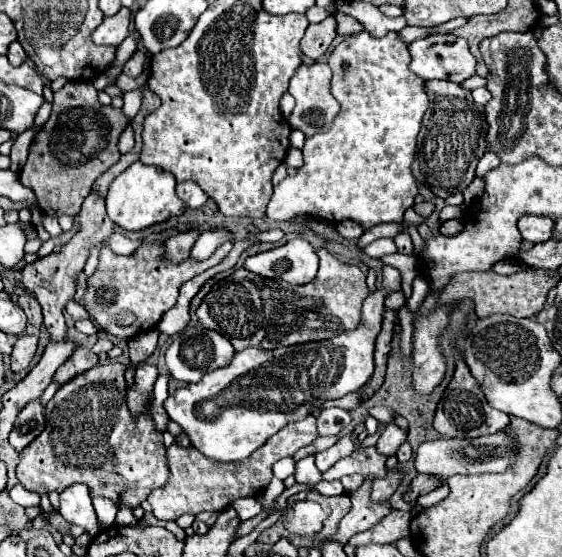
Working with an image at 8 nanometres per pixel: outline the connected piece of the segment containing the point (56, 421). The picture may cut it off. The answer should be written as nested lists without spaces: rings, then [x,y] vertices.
[[[121,363],[97,365],[73,377],[45,405],[45,417],[47,417],[45,431],[21,451],[21,461],[17,465],[19,483],[37,495],[47,495],[51,491],[63,493],[73,483],[85,483],[93,499],[105,497],[117,505],[119,525],[135,525],[137,519],[133,515],[133,509],[139,507],[153,489],[163,487],[167,483],[169,465],[163,445],[163,433],[155,427],[151,411],[145,409],[141,415],[133,417],[127,407],[125,365]]]

